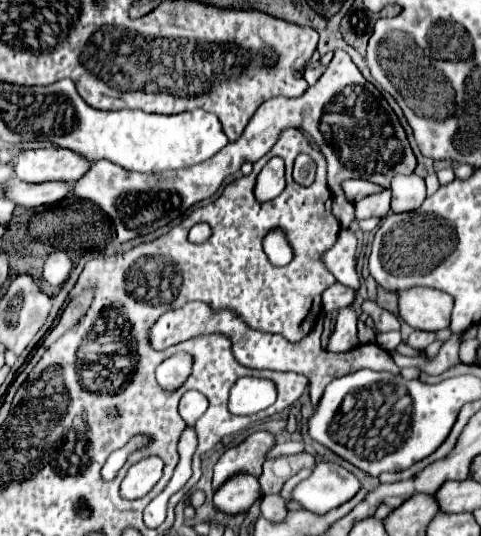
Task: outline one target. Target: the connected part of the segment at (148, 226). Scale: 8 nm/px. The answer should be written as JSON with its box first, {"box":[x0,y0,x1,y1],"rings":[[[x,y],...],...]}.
{"box":[74,51,416,243],"rings":[[[336,51],[334,59],[316,85],[308,87],[304,95],[294,99],[272,97],[264,101],[246,125],[240,139],[228,143],[220,153],[216,153],[216,157],[188,169],[152,175],[126,171],[110,161],[94,161],[90,169],[76,181],[74,197],[96,203],[112,219],[118,241],[124,243],[172,223],[194,203],[212,197],[220,189],[222,181],[236,173],[244,161],[256,163],[260,157],[264,157],[280,133],[288,127],[306,131],[326,157],[328,181],[334,195],[332,212],[342,227],[350,227],[354,221],[354,204],[344,197],[340,187],[342,181],[366,179],[388,187],[394,175],[408,175],[416,167],[416,157],[408,145],[406,133],[394,111],[388,107],[386,99],[372,83],[362,77],[348,53]]]}

